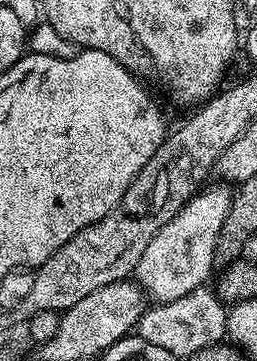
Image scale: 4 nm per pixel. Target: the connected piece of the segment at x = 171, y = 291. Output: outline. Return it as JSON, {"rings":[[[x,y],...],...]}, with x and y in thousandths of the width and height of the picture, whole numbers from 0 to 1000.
{"rings":[[[879,507],[848,510],[864,512],[805,510],[782,529],[759,535],[693,593],[654,618],[638,618],[638,629],[623,629],[623,640],[607,640],[607,651],[591,651],[591,673],[576,673],[576,684],[560,684],[560,706],[545,706],[545,729],[525,740],[514,767],[588,837],[626,839],[700,828],[716,817],[732,817],[732,806],[790,798],[813,781],[802,776],[813,773],[817,753],[825,753],[821,767],[837,753],[840,662],[856,651],[856,629],[872,629],[872,607],[887,596],[895,565],[911,557],[899,515]]]}

